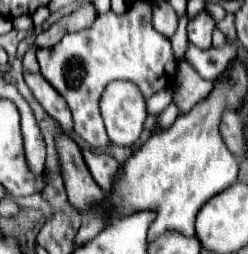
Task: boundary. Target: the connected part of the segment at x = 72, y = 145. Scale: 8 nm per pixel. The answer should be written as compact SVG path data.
M65 133L55 135L55 149L61 161L61 177L69 195L69 203L79 209L87 211L89 205L103 201L105 193L97 187L93 181L83 157L79 145Z

